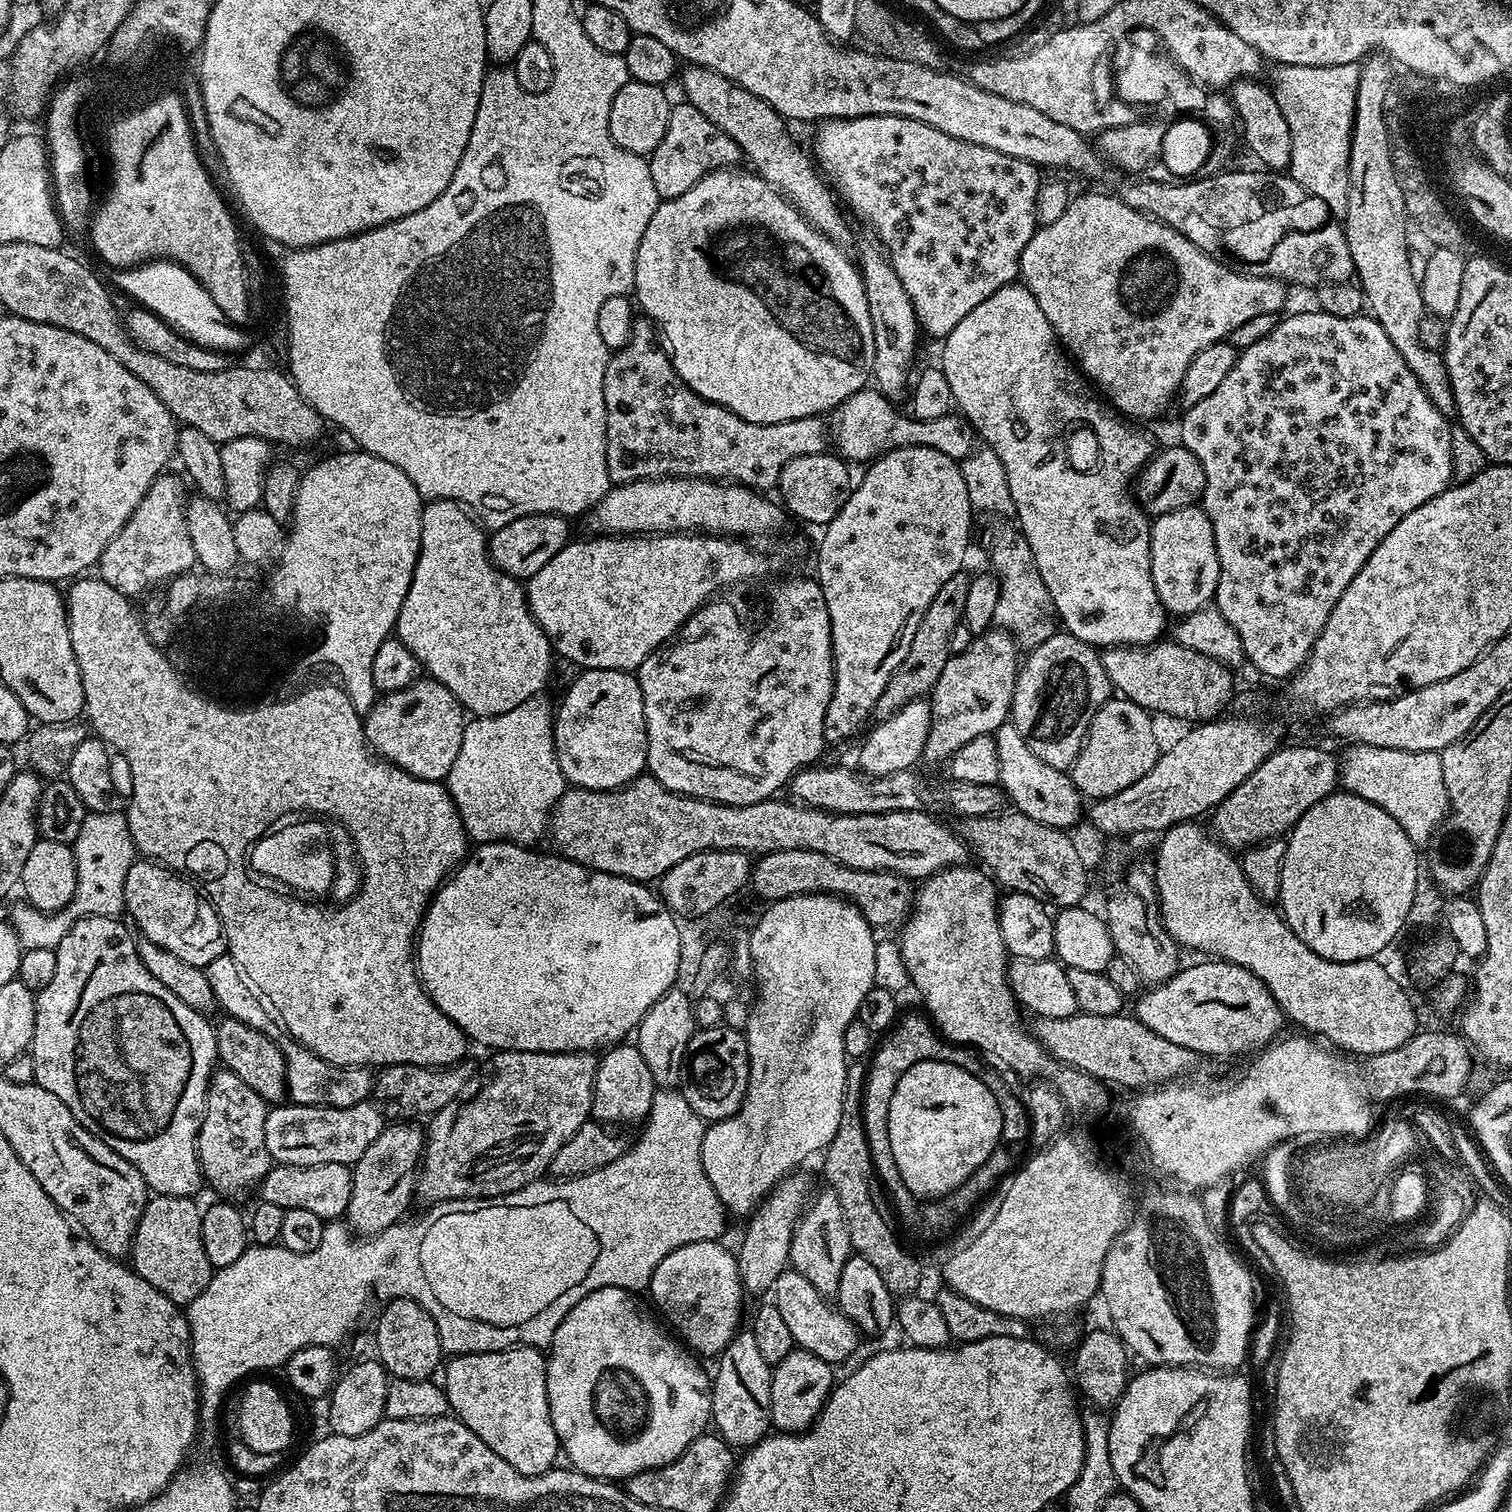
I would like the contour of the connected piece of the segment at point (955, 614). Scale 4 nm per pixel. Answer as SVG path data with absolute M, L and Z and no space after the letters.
M964 570L956 572L954 578L950 578L938 594L934 594L934 602L926 606L926 614L922 614L922 622L918 622L918 631L910 641L910 650L906 650L906 658L902 658L898 670L894 670L890 682L886 682L882 698L878 698L874 713L877 721L890 718L910 702L925 699L932 687L942 680L942 669L953 654L950 637L954 635L954 626L963 621L966 610L966 592L970 590L970 576L966 573Z

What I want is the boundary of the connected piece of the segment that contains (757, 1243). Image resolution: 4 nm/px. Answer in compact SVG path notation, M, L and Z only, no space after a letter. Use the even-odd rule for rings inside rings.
M796 1174L784 1177L747 1221L748 1229L744 1232L740 1252L738 1248L735 1257L740 1271L740 1281L744 1283L745 1293L749 1297L760 1296L763 1292L771 1293L778 1278L789 1267L790 1242L794 1226L800 1221L802 1205L806 1200L806 1196L800 1193L798 1177Z

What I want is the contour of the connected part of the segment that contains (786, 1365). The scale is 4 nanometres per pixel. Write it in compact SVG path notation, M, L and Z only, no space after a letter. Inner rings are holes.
M793 1347L792 1352L774 1365L772 1370L772 1381L770 1382L770 1406L772 1407L772 1428L780 1434L799 1434L806 1431L816 1423L829 1394L834 1387L832 1380L833 1365L822 1362L818 1354L810 1354L810 1350Z

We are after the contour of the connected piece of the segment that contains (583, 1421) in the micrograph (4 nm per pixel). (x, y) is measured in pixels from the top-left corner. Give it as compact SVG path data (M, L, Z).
M627 1288L594 1290L594 1294L582 1298L582 1302L578 1302L578 1306L574 1306L574 1310L570 1310L570 1314L566 1314L566 1318L558 1326L546 1352L548 1362L546 1394L550 1402L550 1422L554 1422L554 1434L558 1434L558 1438L562 1441L563 1455L565 1457L568 1455L567 1463L575 1471L593 1476L595 1480L624 1482L628 1477L638 1474L642 1470L657 1468L660 1464L669 1464L674 1458L678 1458L678 1454L682 1454L682 1450L686 1450L686 1446L690 1446L690 1442L694 1442L694 1438L705 1435L707 1428L704 1427L709 1427L712 1419L712 1380L709 1373L707 1376L700 1364L696 1364L692 1368L693 1353L684 1346L675 1348L675 1344L678 1344L677 1337L675 1335L667 1336L656 1325L657 1317L655 1315L653 1315L654 1317L647 1316L640 1309L639 1302L632 1296L635 1295Z

